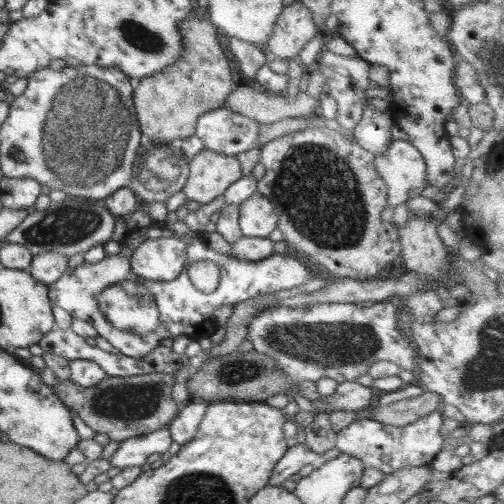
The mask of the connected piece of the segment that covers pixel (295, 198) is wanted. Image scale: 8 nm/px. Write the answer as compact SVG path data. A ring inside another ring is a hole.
M320 125L318 128L285 134L260 145L260 148L259 162L264 164L266 173L257 181L257 192L273 204L279 218L277 227L293 254L302 252L310 256L328 272L328 280L348 277L361 281L372 279L400 256L397 228L393 222L380 219L380 212L388 206L388 187L376 172L375 156L362 148L355 138L348 139L331 127Z

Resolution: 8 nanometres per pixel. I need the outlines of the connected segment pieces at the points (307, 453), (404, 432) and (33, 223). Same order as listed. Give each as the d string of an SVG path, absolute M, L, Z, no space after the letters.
M308 443L297 444L288 448L273 469L268 485L281 485L286 478L298 473L302 467L312 464L313 458L314 453L308 448Z
M440 409L406 427L380 425L373 419L357 419L337 433L336 448L341 453L358 458L365 468L376 468L385 476L404 468L430 465L443 446L444 436L440 434L440 431L445 430L443 421Z
M68 197L64 202L52 202L50 208L33 212L27 220L9 232L2 243L24 245L33 256L43 252L59 252L69 259L74 254L108 242L114 232L116 219L102 203L92 199Z

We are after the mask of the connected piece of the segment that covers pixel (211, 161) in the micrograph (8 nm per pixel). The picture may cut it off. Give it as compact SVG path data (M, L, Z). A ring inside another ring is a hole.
M204 148L189 162L189 175L181 192L190 201L208 204L242 177L236 157Z

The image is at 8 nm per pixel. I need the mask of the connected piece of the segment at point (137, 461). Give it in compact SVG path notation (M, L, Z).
M163 428L161 430L137 435L119 442L118 449L109 458L112 468L141 467L151 455L163 455L172 446L170 432Z

